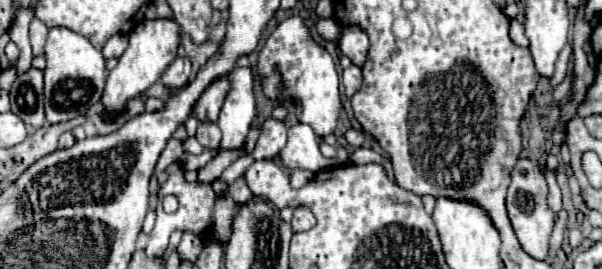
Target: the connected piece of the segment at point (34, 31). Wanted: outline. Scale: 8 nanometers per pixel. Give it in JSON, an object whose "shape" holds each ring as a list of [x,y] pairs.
{"shape":[[[32,20],[32,24],[30,24],[30,42],[32,42],[32,52],[34,52],[34,56],[38,56],[38,54],[44,52],[46,34],[48,34],[46,24],[42,24],[40,20]]]}

